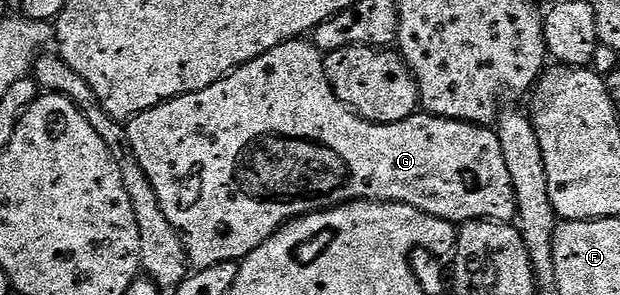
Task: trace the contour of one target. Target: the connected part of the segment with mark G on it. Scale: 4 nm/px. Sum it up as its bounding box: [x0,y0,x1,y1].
[126,38,516,269]

